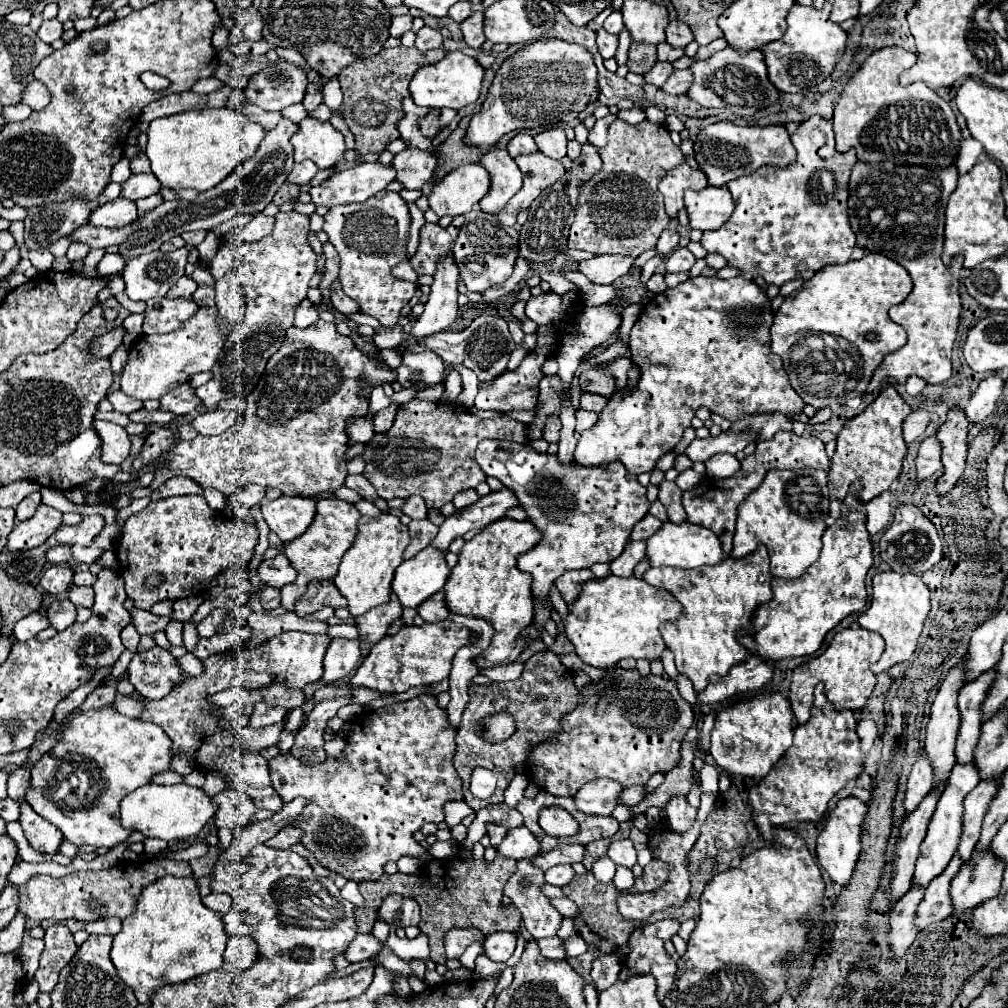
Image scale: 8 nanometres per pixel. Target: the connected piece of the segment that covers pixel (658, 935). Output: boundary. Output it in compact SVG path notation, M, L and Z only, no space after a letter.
M661 919L661 921L649 923L649 925L637 927L631 933L631 939L629 939L631 953L623 959L623 969L621 969L619 979L629 979L639 973L653 973L653 977L657 979L657 997L663 999L663 995L671 989L671 985L675 981L675 959L665 951L663 943L667 939L671 939L677 933L677 929L679 929L679 921L675 921L675 919Z

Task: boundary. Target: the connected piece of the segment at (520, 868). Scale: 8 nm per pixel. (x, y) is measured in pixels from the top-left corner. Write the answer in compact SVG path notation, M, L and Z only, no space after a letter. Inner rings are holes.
M521 859L517 863L517 873L505 885L505 895L521 911L525 929L533 935L533 939L553 937L563 919L563 915L539 891L543 883L543 871L539 871L531 861ZM525 881L529 881L533 887L525 889Z

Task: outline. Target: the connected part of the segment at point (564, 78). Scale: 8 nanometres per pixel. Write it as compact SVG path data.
M561 39L527 43L501 63L483 103L483 111L479 111L469 123L467 141L471 145L491 149L505 133L511 131L571 123L587 103L591 103L595 91L597 67L593 55L583 45Z

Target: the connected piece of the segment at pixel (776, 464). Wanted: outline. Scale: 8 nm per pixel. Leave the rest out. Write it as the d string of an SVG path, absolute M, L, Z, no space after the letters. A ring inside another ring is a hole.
M779 431L769 441L759 441L753 455L747 455L741 461L741 469L729 477L729 479L709 479L703 477L697 487L683 491L683 507L687 513L687 521L695 525L703 525L711 529L723 547L723 553L731 553L733 549L733 533L735 533L735 519L737 519L737 507L745 499L749 491L753 491L761 481L763 475L769 469L791 469L791 467L819 467L823 471L829 471L829 457L825 453L825 445L817 437L799 437L793 431Z

